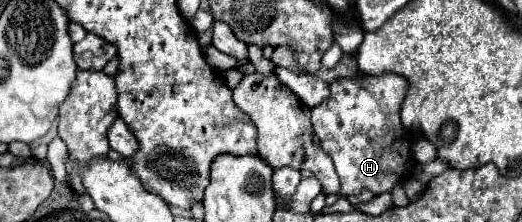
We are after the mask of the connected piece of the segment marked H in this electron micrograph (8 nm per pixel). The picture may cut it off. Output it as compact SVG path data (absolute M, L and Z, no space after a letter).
M359 74L359 76L351 76L351 78L339 78L335 82L331 82L331 94L327 100L323 100L321 104L317 104L315 108L311 108L311 124L315 134L314 143L317 146L323 146L325 154L333 160L335 170L341 178L341 188L343 188L343 196L357 196L363 190L373 192L375 196L383 194L383 192L391 192L395 184L407 180L409 176L413 178L413 170L415 170L415 158L413 158L413 150L411 150L411 132L401 124L401 106L403 100L407 96L409 84L403 76L399 74L381 74L381 76L371 76L371 74Z

